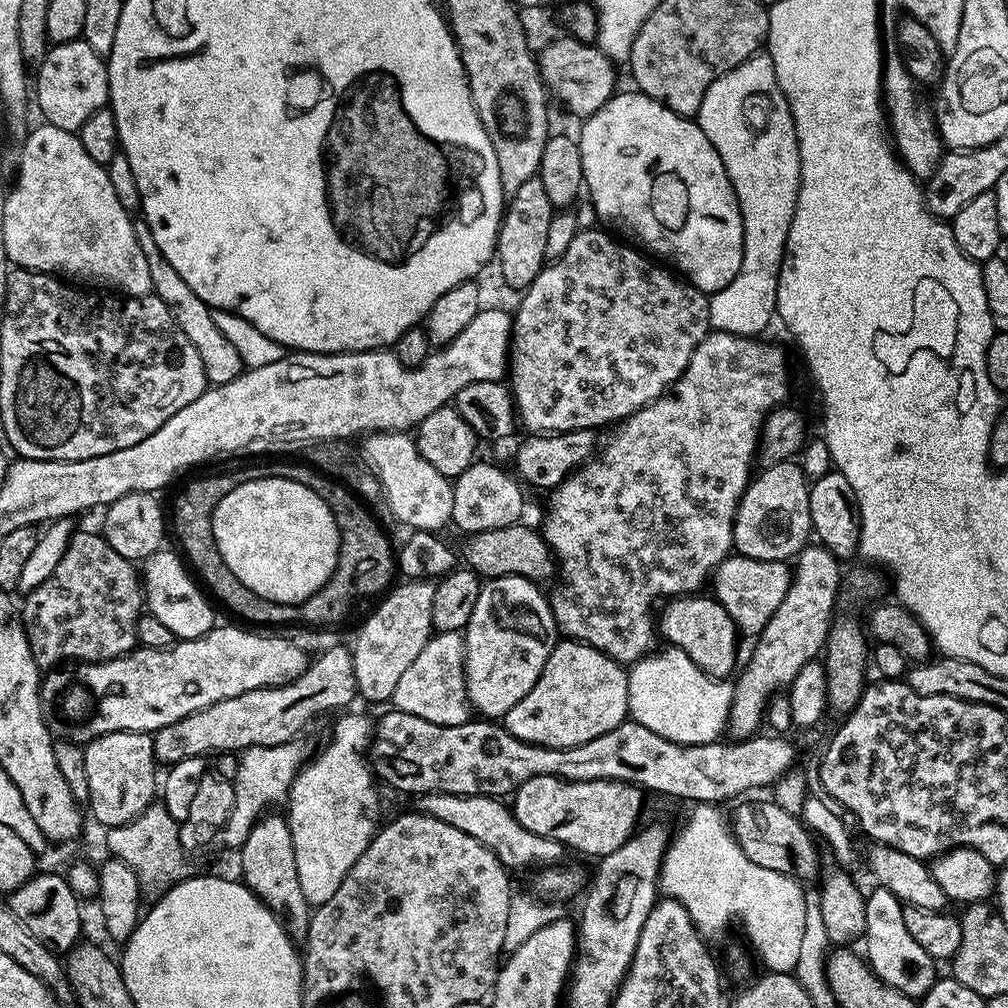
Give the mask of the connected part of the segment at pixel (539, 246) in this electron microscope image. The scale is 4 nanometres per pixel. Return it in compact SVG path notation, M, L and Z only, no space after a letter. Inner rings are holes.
M539 175L522 182L522 186L518 186L518 190L512 192L507 199L504 219L500 221L500 233L496 235L494 260L495 263L500 263L500 272L510 287L528 289L543 271L548 260L546 237L552 215L554 209Z

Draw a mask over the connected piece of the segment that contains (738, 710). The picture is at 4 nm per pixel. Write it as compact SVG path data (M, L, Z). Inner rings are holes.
M819 542L809 543L795 557L790 590L786 590L786 598L782 598L782 606L774 610L770 622L766 622L760 635L755 637L753 644L756 645L752 648L752 657L749 658L748 665L744 669L741 667L735 677L732 709L728 715L726 729L727 735L733 741L749 740L750 737L757 735L761 731L760 723L762 725L765 723L769 703L774 694L783 693L788 689L794 682L794 674L798 674L798 670L802 670L806 662L817 659L825 651L828 632L832 629L834 619L832 611L836 608L836 595L839 594L840 588L842 592L840 568L842 568L841 561L837 560L834 554L830 554L830 550L826 550Z

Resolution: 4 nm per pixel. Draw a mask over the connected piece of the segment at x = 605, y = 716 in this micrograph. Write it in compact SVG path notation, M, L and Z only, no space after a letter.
M561 639L554 646L550 658L546 658L546 666L534 682L534 690L518 702L518 706L510 709L502 718L504 729L514 738L527 744L537 744L547 748L573 748L582 746L629 719L628 714L628 673L625 665L614 658L602 654L594 646L583 644L581 640Z

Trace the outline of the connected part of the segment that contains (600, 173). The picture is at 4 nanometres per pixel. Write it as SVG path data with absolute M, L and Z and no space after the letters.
M639 90L631 91L617 91L608 99L606 106L602 106L602 110L598 110L593 116L587 117L581 123L584 125L580 128L578 139L582 150L582 170L584 171L586 196L592 199L592 208L602 219L609 220L618 231L628 232L629 238L627 237L627 239L639 245L645 253L651 254L653 257L661 256L661 258L656 257L661 261L673 260L677 268L675 271L695 288L706 294L722 290L726 286L730 286L730 282L734 282L734 278L742 266L742 250L744 249L742 214L738 206L738 198L734 194L734 186L726 174L726 166L722 166L722 158L718 158L718 150L714 150L714 146L710 146L710 138L706 138L706 134L702 134L700 125L696 123L695 119L674 114L674 110L654 102L654 98L645 96Z

